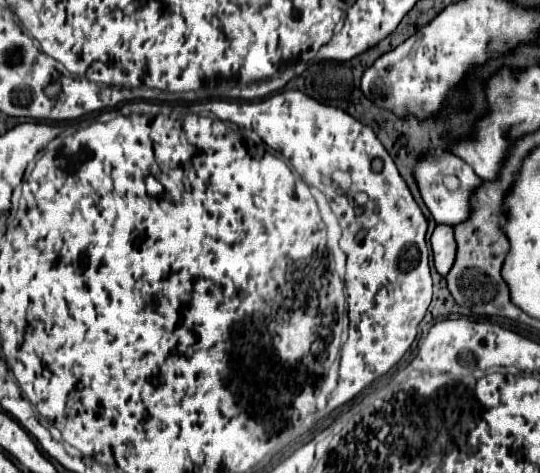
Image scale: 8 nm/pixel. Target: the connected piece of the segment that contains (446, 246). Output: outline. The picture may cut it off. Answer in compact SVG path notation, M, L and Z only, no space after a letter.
M436 225L432 237L432 253L434 253L434 267L440 275L446 275L456 257L456 241L450 225Z

